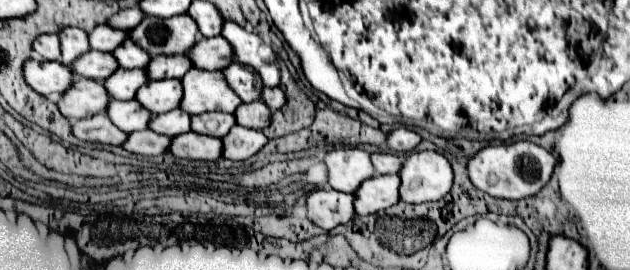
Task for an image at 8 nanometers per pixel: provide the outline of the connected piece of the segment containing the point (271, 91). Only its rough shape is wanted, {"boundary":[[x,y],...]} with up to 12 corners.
{"boundary":[[266,88],[264,100],[272,110],[288,102],[284,90]]}

